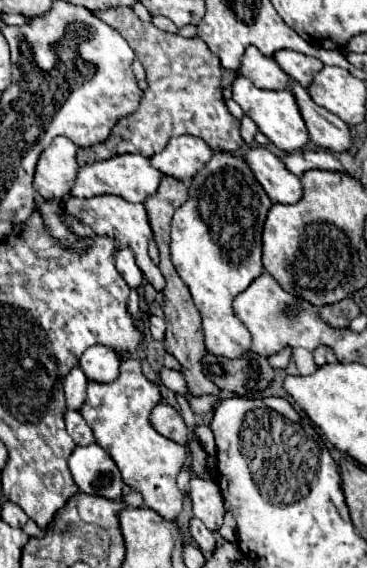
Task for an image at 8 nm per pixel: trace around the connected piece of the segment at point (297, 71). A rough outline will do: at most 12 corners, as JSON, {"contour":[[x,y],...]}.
{"contour":[[299,51],[273,55],[301,87],[309,87],[323,63]]}

